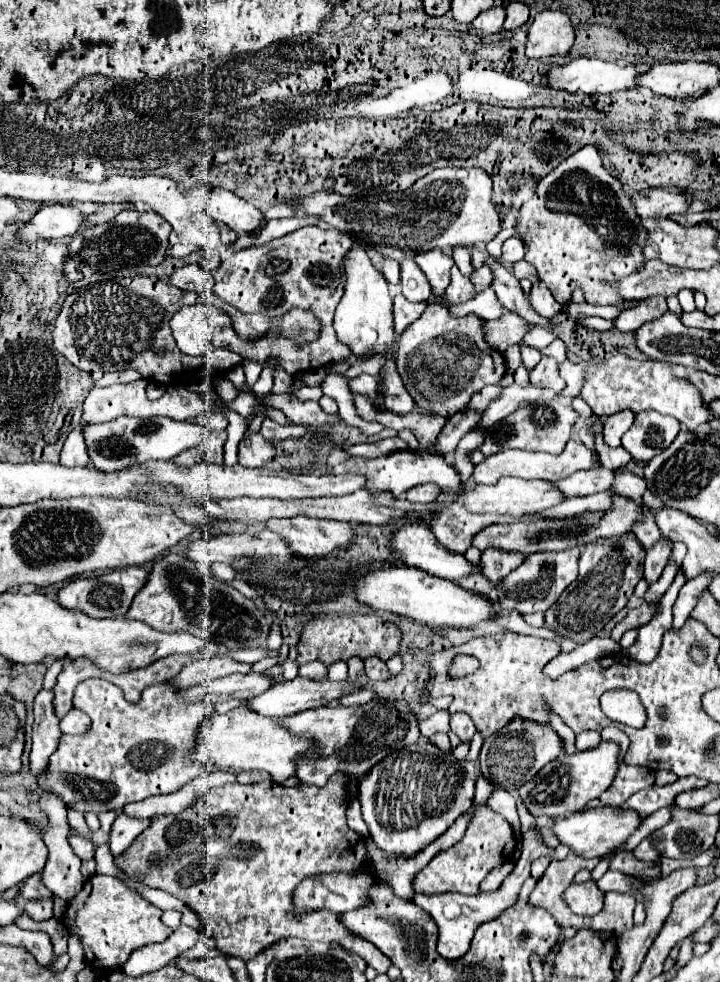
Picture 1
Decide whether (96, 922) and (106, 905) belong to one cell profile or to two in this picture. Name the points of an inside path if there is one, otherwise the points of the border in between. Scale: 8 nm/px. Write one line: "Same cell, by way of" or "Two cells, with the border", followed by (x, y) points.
Same cell, by way of (101, 913)

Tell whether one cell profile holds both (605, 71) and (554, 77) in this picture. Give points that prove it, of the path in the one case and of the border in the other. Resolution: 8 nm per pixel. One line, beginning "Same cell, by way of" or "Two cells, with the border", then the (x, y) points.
Same cell, by way of (579, 72)

